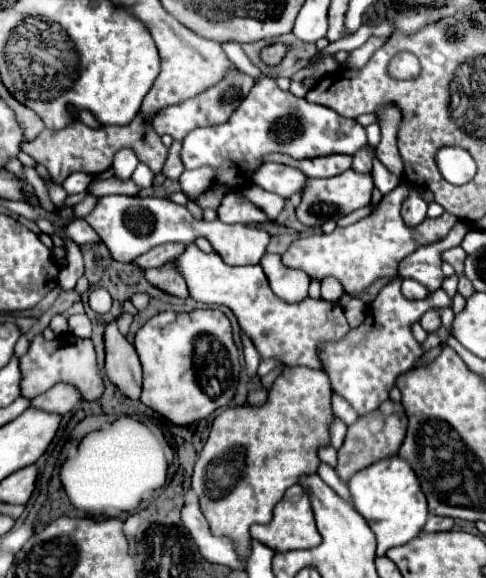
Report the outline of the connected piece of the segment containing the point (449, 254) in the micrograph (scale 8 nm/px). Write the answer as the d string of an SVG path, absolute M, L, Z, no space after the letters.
M459 247L459 249L449 249L449 251L443 253L443 261L451 263L457 275L463 275L463 267L465 267L463 263L465 263L465 257L467 257L467 253L465 253L461 247Z

